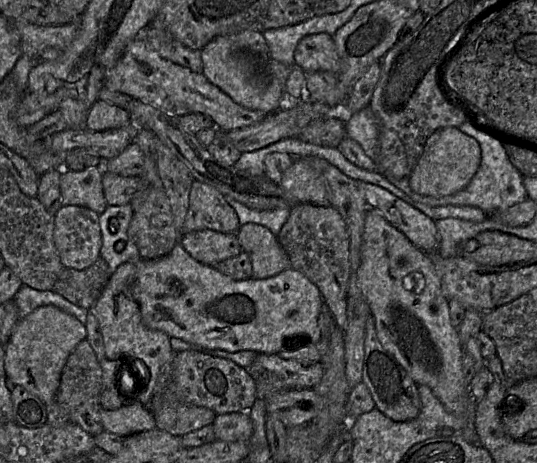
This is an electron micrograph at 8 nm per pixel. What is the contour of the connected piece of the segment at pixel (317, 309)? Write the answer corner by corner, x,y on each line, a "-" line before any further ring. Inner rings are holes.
177,243
169,254
161,258
140,258
136,261
132,293
139,305
142,321
147,327
209,349
279,353
298,349
308,342
319,343
321,340
318,318
323,307
326,307
322,295
312,281
292,267
268,278
234,280
215,267
198,262

